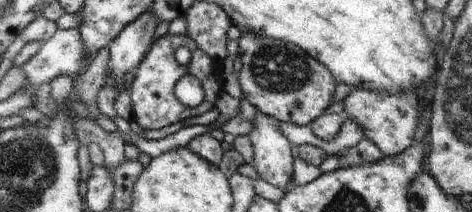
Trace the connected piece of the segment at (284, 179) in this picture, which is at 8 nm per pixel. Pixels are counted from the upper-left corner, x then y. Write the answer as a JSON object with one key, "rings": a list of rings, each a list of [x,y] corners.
{"rings":[[[260,111],[254,114],[252,130],[247,135],[253,152],[251,166],[256,174],[264,182],[286,190],[291,185],[294,160],[288,140]]]}

